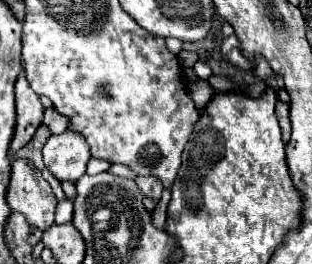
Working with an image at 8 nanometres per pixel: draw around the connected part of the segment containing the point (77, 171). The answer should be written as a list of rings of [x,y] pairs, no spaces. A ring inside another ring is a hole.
[[[76,131],[52,135],[44,145],[44,163],[60,181],[78,181],[86,173],[90,149]]]

